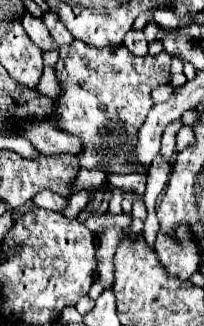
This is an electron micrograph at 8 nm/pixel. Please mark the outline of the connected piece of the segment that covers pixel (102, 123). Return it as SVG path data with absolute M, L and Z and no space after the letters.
M73 40L69 46L59 48L59 60L55 64L55 76L59 80L61 92L55 100L53 122L59 130L83 138L83 154L99 154L111 144L109 154L123 158L115 170L103 170L105 174L127 172L127 162L131 160L131 142L139 126L143 126L147 112L151 110L151 92L171 82L171 56L161 52L157 56L137 58L125 46L93 48L85 42Z

